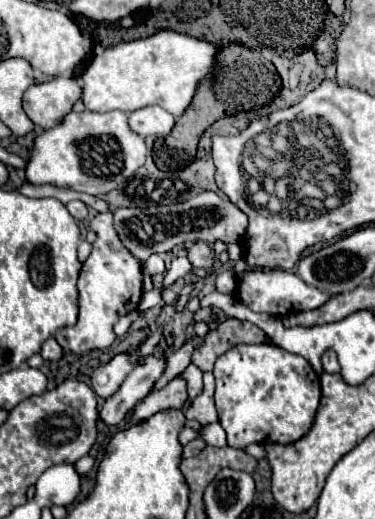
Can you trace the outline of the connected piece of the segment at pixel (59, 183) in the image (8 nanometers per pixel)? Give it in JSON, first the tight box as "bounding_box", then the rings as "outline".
{"bounding_box":[25,111,145,197],"outline":[[[71,111],[55,127],[41,131],[33,139],[33,147],[27,151],[27,155],[29,159],[25,167],[25,177],[31,185],[53,185],[53,187],[83,191],[97,197],[125,185],[125,181],[145,163],[145,141],[129,129],[127,113],[123,111],[109,111],[109,113],[93,113],[93,111],[73,113]]]}

